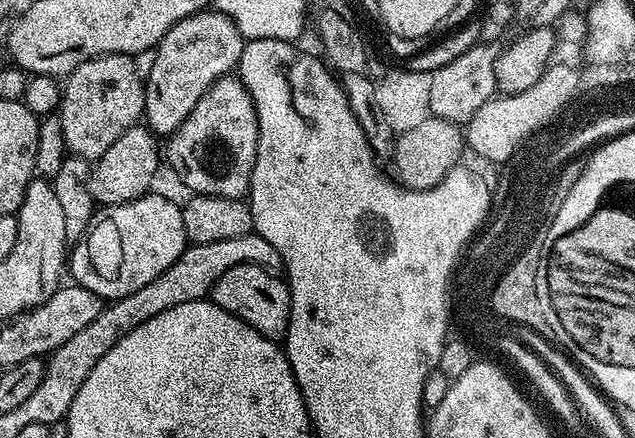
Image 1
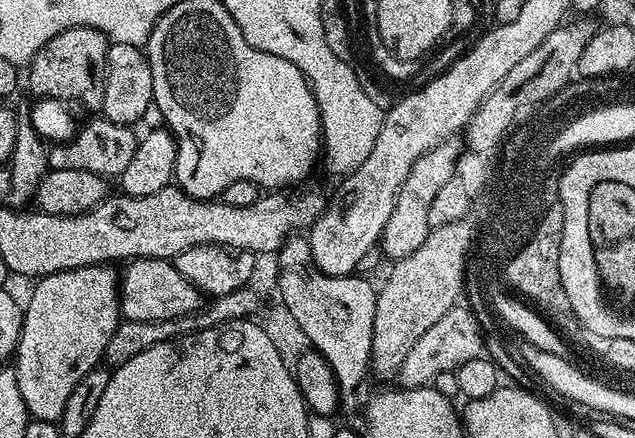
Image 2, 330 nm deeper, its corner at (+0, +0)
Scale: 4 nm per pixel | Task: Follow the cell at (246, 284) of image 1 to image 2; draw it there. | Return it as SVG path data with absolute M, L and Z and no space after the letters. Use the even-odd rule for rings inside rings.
M142 258L127 261L123 268L120 276L120 314L123 319L138 322L177 320L180 316L200 311L202 293L178 274L173 261Z

